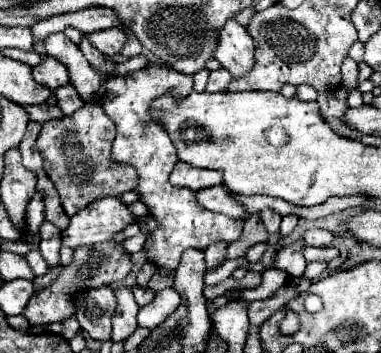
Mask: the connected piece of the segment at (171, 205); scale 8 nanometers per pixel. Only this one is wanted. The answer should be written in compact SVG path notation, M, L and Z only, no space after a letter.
M143 68L137 72L131 72L127 76L109 78L107 80L107 92L103 96L103 110L117 126L117 136L113 140L111 158L115 162L129 164L137 170L137 188L141 202L149 208L149 214L155 218L155 230L147 234L147 242L143 246L147 260L153 262L159 268L175 270L181 262L181 254L189 248L205 250L209 244L215 242L235 242L243 234L243 220L235 220L223 214L215 214L211 210L205 210L199 202L193 190L189 188L177 188L171 186L169 174L173 166L179 162L173 142L169 140L167 132L149 120L149 102L167 90L173 90L179 96L193 92L193 76L185 76L171 68Z

